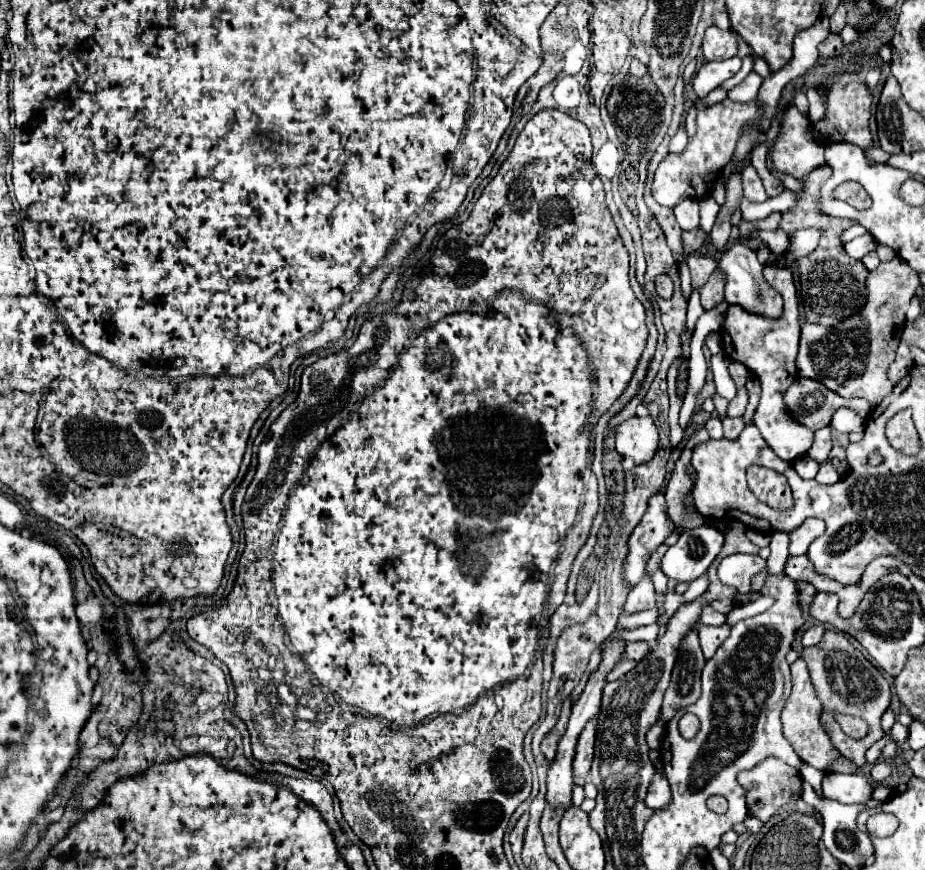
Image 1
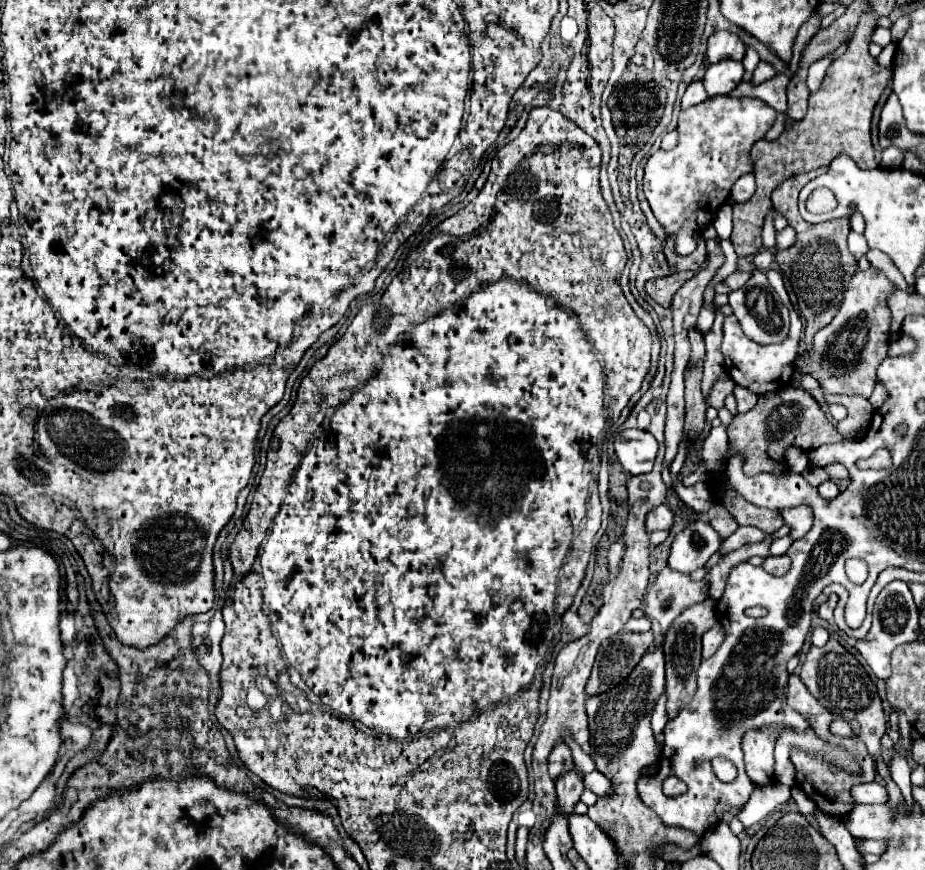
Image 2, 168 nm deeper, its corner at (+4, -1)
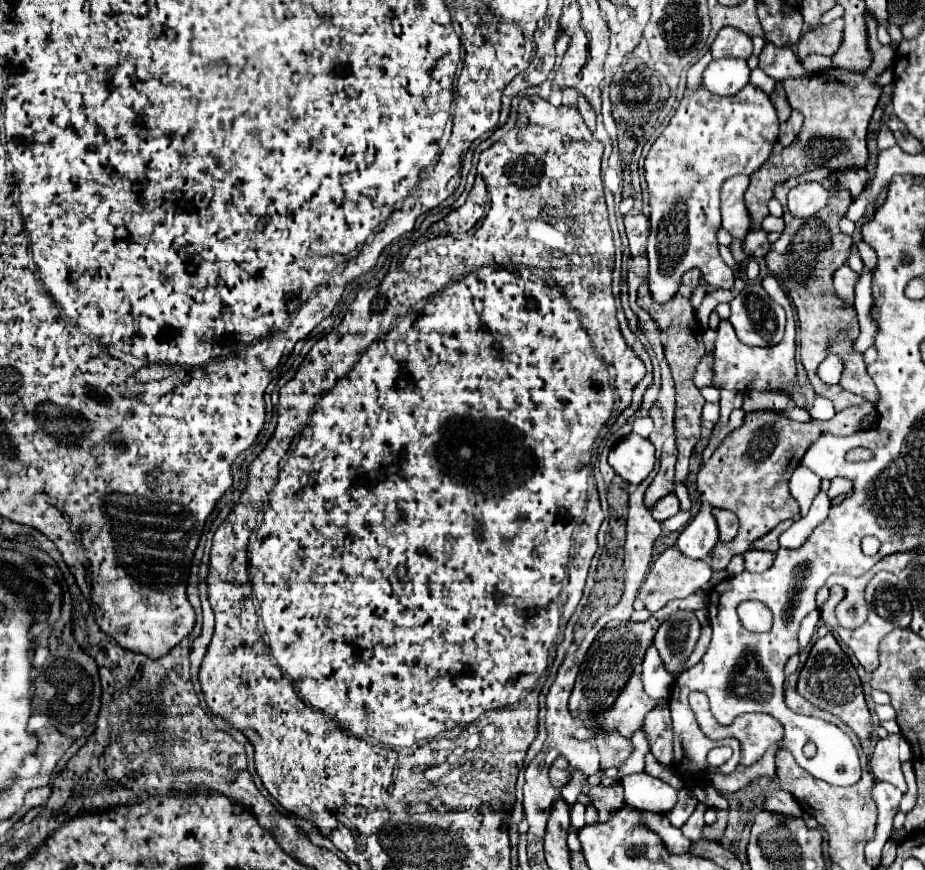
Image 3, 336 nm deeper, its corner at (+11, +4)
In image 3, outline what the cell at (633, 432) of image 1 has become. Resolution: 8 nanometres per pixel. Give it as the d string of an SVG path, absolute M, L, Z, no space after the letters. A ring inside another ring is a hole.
M629 433L611 451L609 465L629 483L641 483L655 465L655 447L649 439Z

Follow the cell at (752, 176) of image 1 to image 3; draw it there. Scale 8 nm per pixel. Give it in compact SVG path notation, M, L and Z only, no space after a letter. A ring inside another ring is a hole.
M735 175L723 183L723 191L721 191L723 227L739 241L743 241L749 231L749 213L743 203L743 195L747 187L749 187L749 177Z

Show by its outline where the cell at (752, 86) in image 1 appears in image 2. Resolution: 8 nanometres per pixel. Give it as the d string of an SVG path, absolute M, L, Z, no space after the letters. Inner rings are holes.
M760 62L758 68L754 70L754 78L752 78L752 82L754 82L754 84L762 84L764 80L774 78L776 74L778 74L778 72L776 72L776 68L774 68L772 64L768 64L768 62Z

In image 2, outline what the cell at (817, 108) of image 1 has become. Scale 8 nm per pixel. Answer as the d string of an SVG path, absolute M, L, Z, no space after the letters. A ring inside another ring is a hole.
M830 54L830 56L818 60L810 66L810 70L808 70L808 88L810 88L810 92L816 92L820 88L820 82L822 82L822 78L824 78L824 74L826 74L826 70L832 64L834 58L836 58L836 54Z

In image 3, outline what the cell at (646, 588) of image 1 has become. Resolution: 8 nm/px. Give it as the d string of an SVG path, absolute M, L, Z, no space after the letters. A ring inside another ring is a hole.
M679 511L673 517L661 522L661 528L668 531L679 531L691 519L691 513L688 511Z

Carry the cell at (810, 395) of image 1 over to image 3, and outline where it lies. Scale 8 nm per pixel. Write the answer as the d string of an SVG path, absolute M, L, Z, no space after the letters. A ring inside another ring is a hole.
M869 401L847 407L845 411L835 413L835 417L829 421L811 419L807 423L797 423L793 419L787 419L779 411L745 413L743 425L723 439L723 443L717 447L717 451L697 475L697 489L701 493L701 501L719 509L729 509L739 519L737 537L725 545L715 547L711 569L725 569L733 555L745 553L749 549L749 543L753 543L753 539L759 539L781 521L793 519L799 513L799 505L791 497L787 483L809 445L825 433L847 437L861 431L861 421L869 413L873 413L873 403Z

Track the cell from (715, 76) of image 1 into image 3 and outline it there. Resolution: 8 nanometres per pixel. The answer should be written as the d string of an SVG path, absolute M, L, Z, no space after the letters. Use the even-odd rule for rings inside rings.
M713 59L703 73L703 85L715 95L735 95L749 83L749 73L745 59Z

